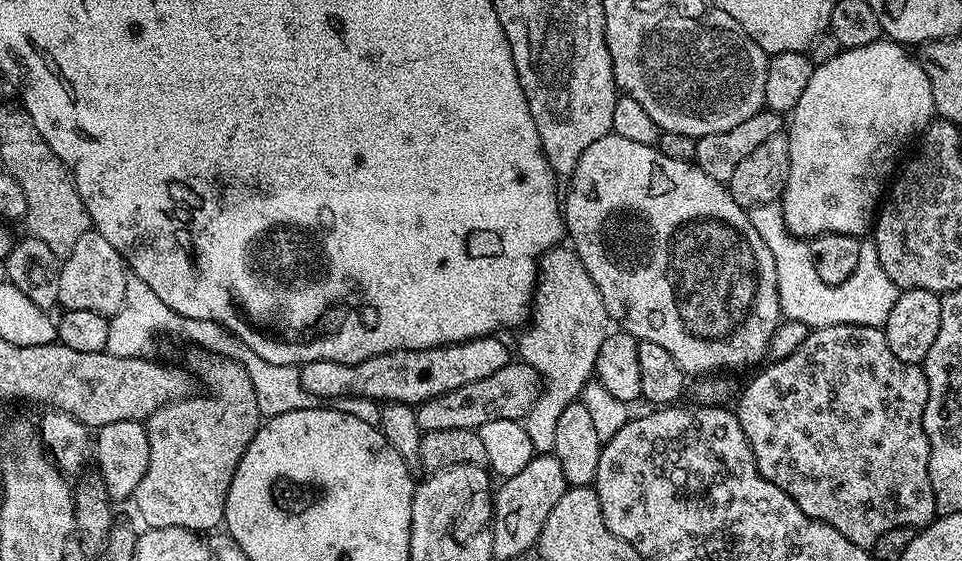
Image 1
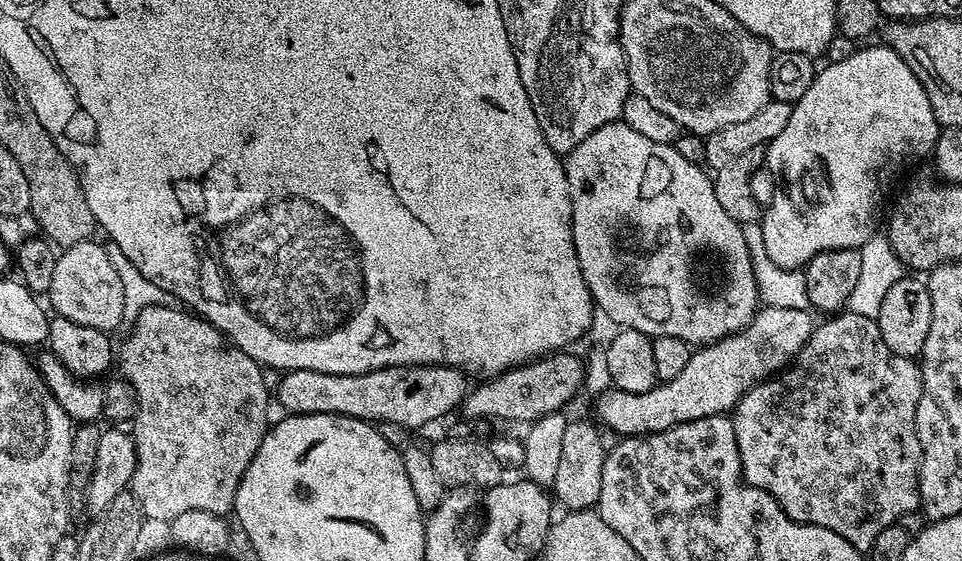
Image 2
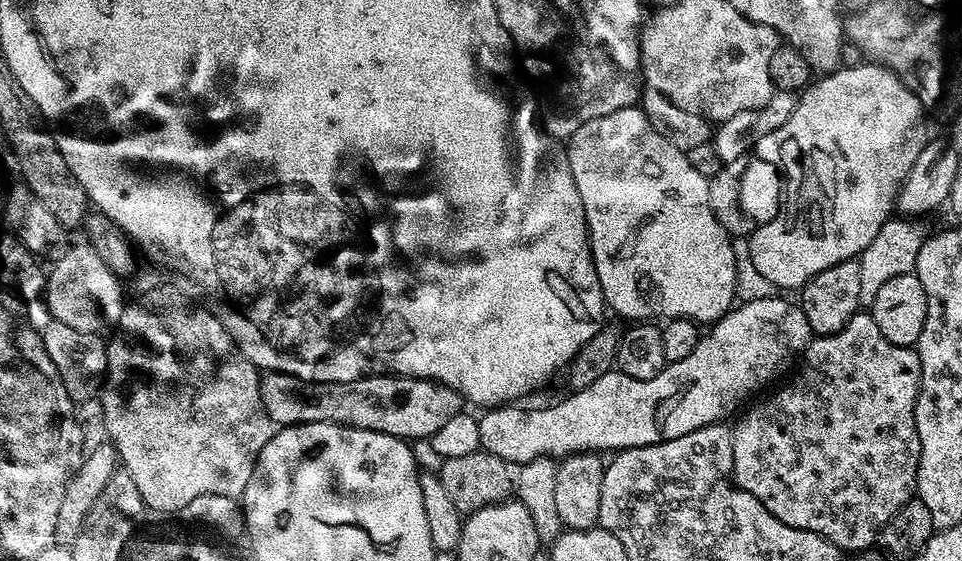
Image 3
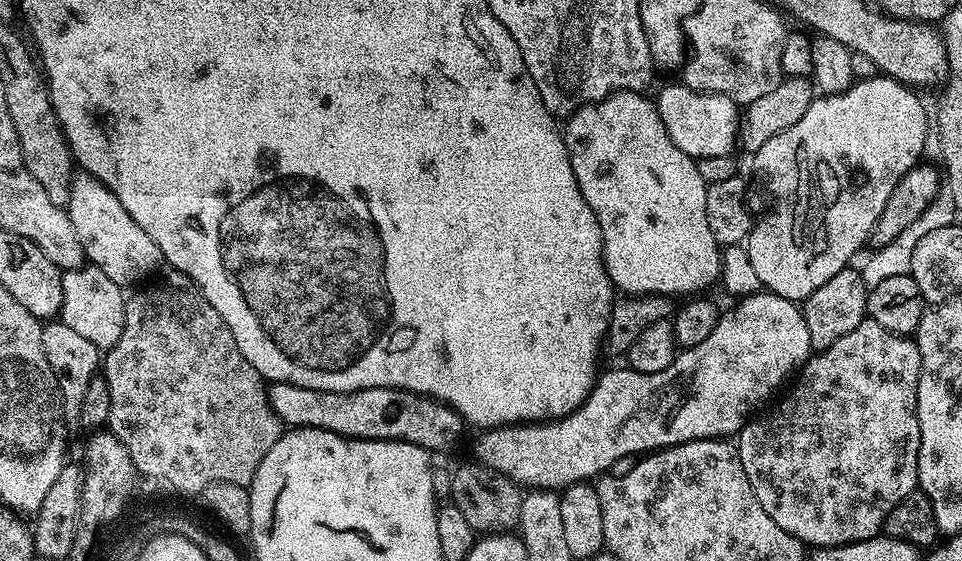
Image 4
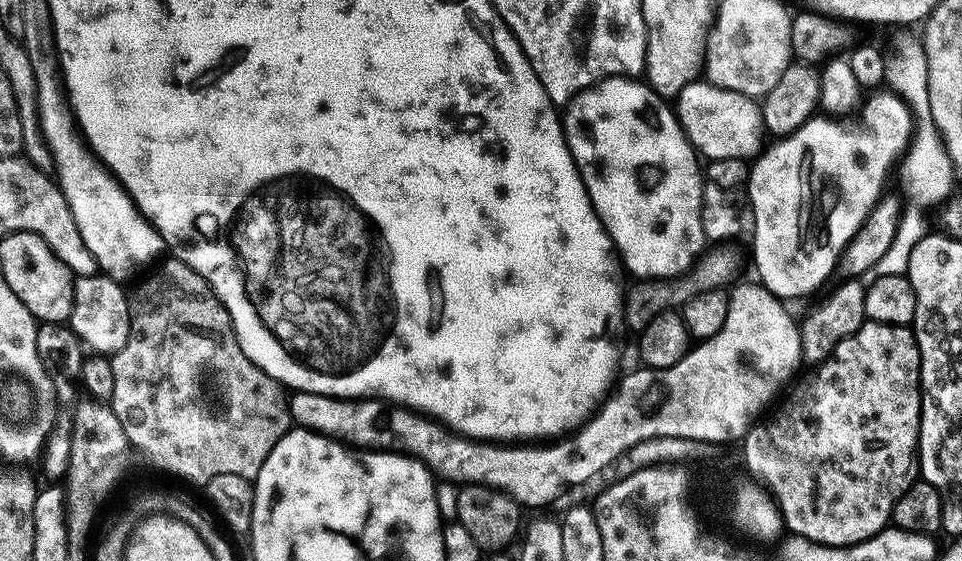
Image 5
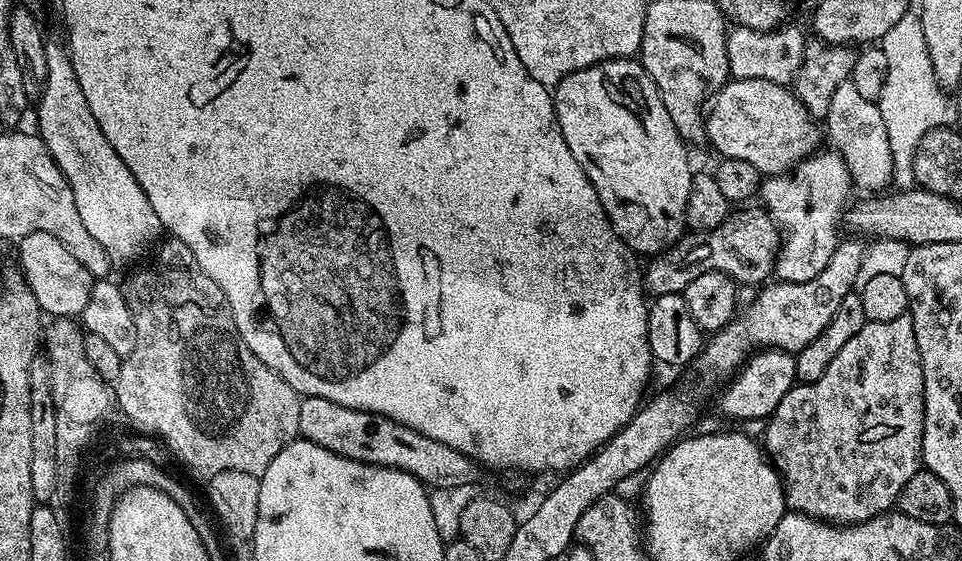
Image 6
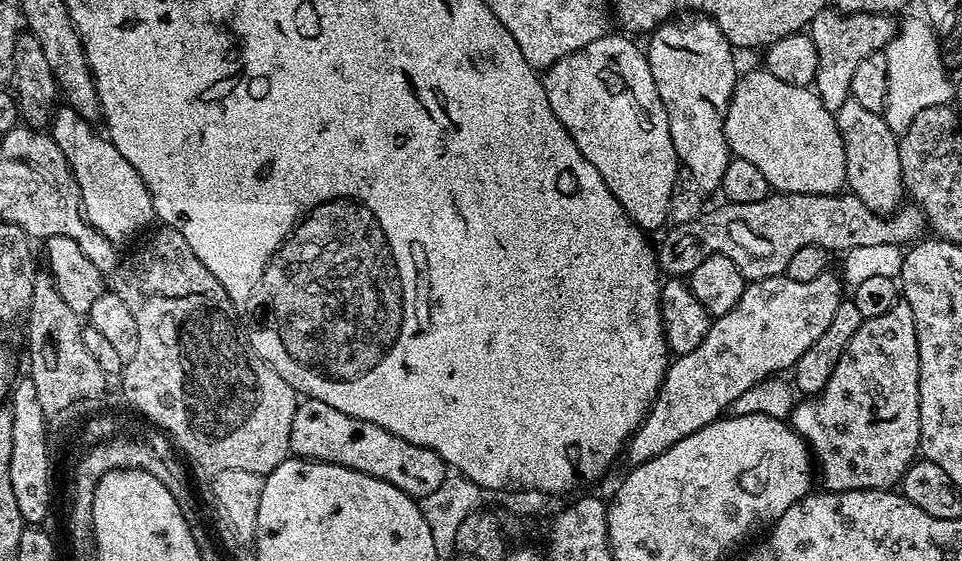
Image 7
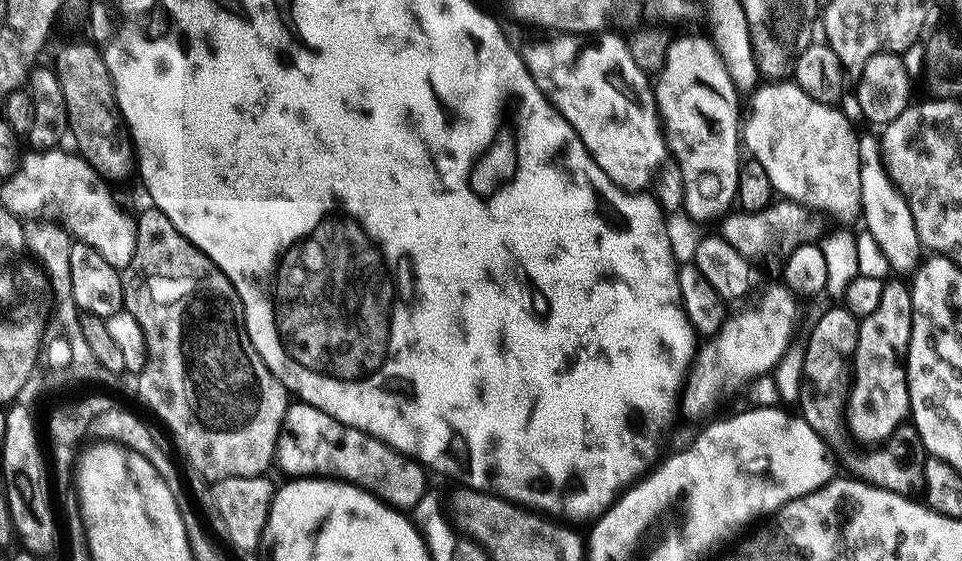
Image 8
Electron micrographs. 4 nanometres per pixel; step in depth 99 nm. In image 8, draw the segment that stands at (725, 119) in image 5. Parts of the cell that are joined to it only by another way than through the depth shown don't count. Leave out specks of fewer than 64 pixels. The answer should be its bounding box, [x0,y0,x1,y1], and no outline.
[742,82,862,216]

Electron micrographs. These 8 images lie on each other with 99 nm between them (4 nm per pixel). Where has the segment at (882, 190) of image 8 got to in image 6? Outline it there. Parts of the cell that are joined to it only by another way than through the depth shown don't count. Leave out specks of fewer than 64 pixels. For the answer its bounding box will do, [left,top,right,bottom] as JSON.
[826,82,893,194]

